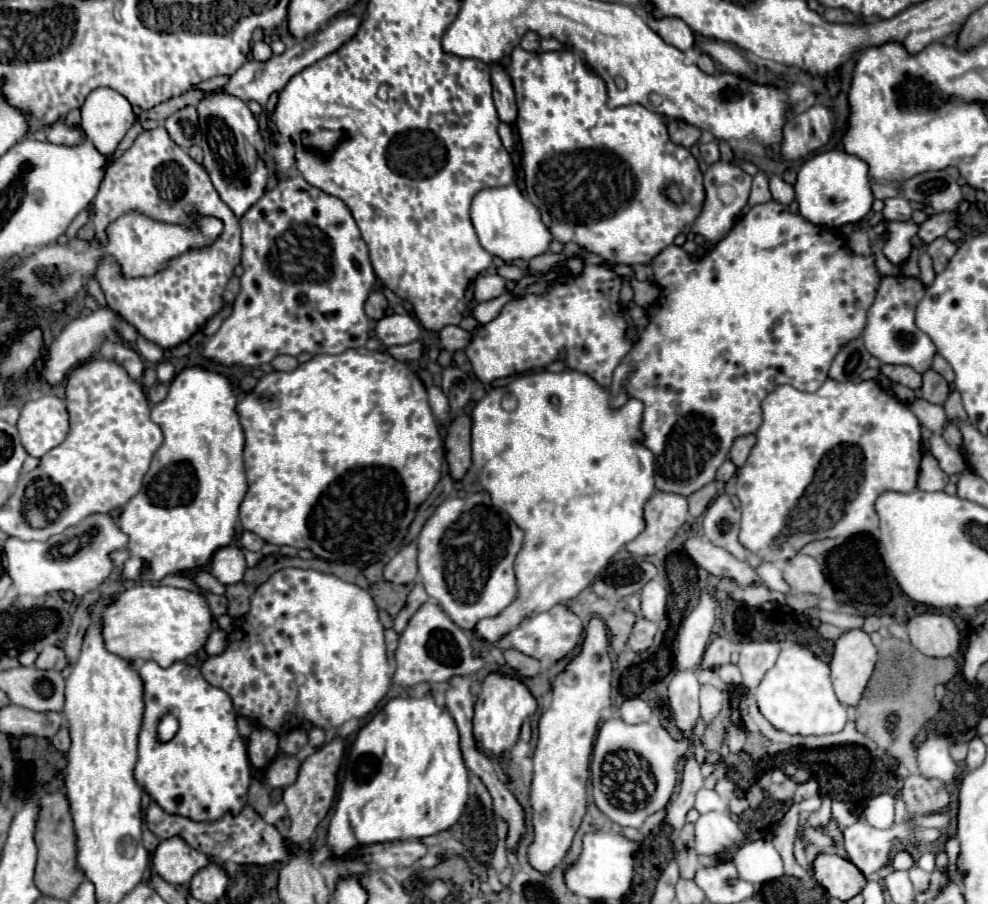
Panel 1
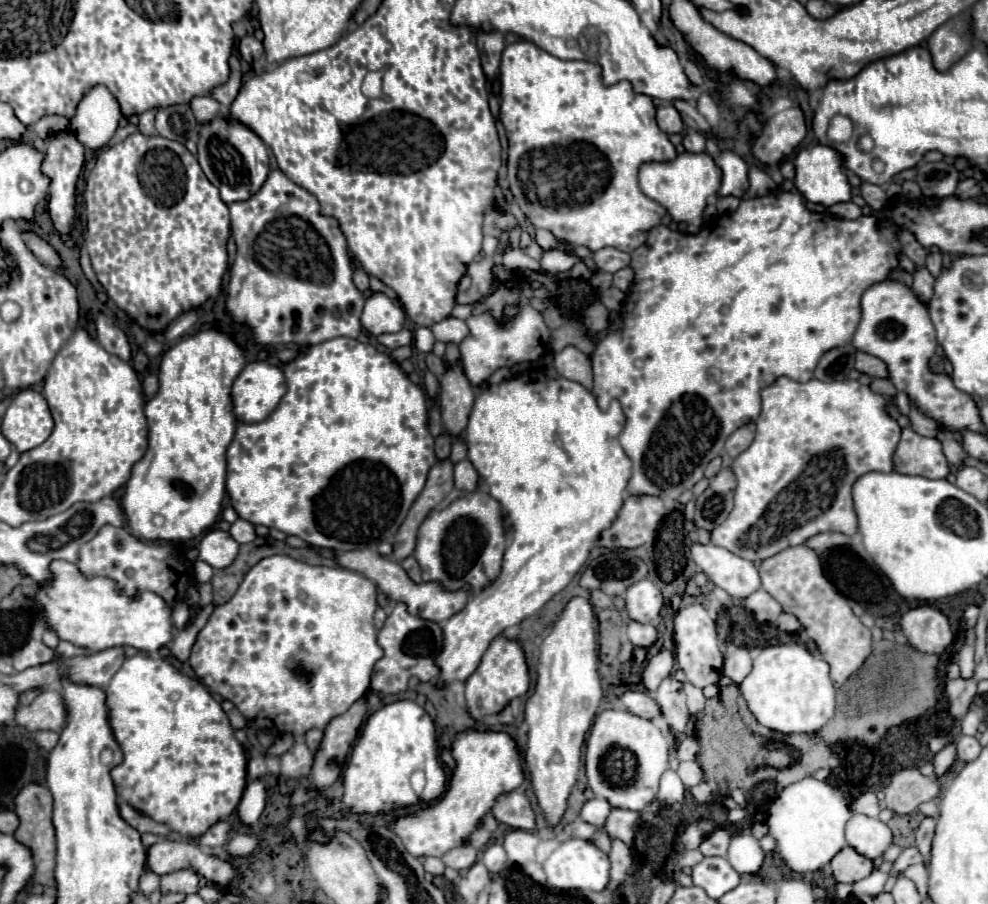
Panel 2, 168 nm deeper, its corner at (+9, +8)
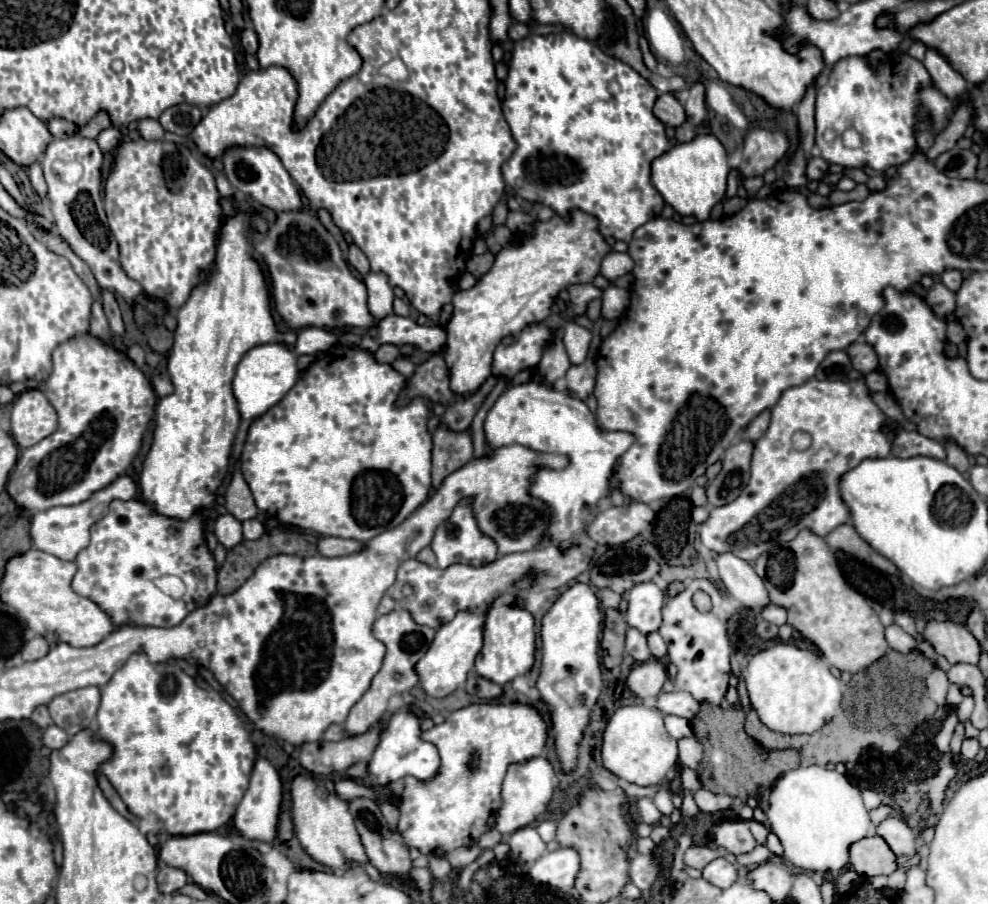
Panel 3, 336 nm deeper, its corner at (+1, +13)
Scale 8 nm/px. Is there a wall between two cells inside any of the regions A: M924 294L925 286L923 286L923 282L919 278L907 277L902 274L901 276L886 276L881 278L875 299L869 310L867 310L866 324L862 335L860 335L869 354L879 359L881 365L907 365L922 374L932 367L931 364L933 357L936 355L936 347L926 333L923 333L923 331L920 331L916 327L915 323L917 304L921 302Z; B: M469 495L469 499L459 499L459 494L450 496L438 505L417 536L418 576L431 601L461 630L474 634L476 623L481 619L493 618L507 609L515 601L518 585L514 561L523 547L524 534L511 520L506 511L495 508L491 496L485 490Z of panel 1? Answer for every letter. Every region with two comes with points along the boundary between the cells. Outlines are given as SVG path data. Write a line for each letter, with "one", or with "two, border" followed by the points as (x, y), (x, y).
A: one
B: one

